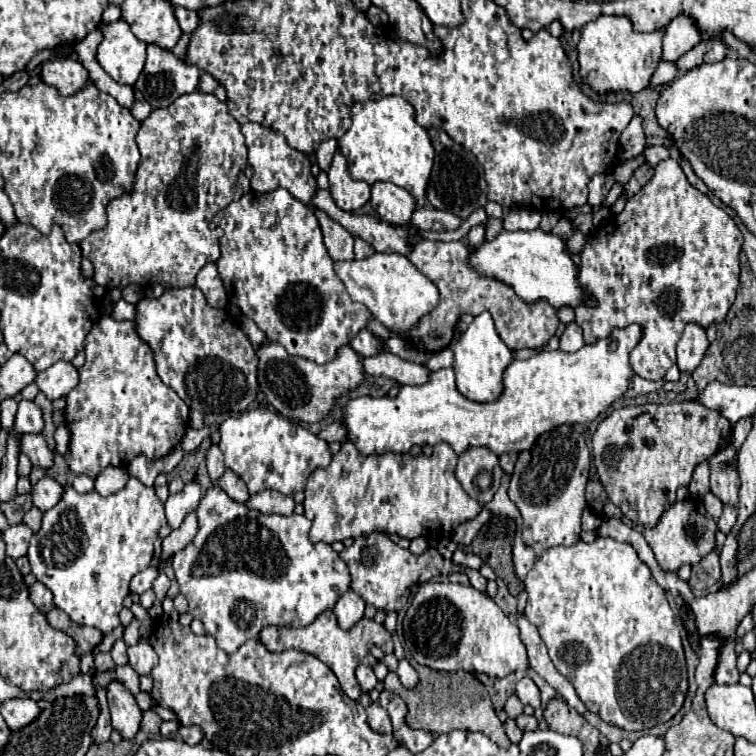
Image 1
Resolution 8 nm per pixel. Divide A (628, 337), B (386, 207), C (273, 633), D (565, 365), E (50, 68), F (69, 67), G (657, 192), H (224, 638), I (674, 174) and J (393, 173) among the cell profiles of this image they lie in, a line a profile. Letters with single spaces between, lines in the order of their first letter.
A D
B
C
E F
G I
H
J

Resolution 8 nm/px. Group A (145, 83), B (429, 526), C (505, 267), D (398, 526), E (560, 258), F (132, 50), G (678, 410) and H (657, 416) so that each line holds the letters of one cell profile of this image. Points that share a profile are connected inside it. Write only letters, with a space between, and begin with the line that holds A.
A
B D
C E
F
G H

